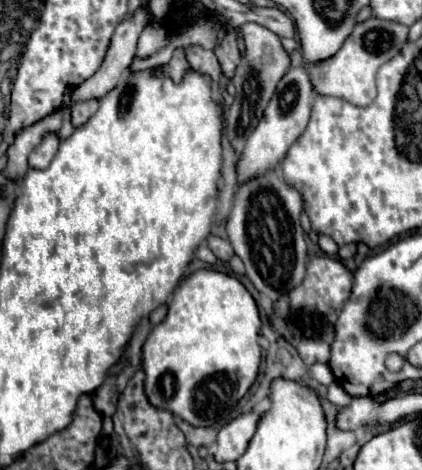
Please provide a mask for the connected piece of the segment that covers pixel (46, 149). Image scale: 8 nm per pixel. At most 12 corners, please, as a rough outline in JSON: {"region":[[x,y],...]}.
{"region":[[48,134],[28,158],[30,168],[48,168],[58,146],[56,134]]}

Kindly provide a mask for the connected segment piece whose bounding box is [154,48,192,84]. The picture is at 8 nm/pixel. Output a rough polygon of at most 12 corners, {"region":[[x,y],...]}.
{"region":[[182,48],[174,50],[168,64],[154,68],[154,74],[168,74],[182,82],[190,72],[190,62]]}

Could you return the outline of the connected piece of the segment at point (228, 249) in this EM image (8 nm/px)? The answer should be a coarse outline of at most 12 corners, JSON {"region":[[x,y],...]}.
{"region":[[208,236],[210,250],[220,260],[230,260],[232,244],[220,236]]}

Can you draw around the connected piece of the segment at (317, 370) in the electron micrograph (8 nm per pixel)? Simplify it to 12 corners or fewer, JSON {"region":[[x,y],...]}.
{"region":[[312,364],[310,376],[318,384],[332,384],[328,364]]}

